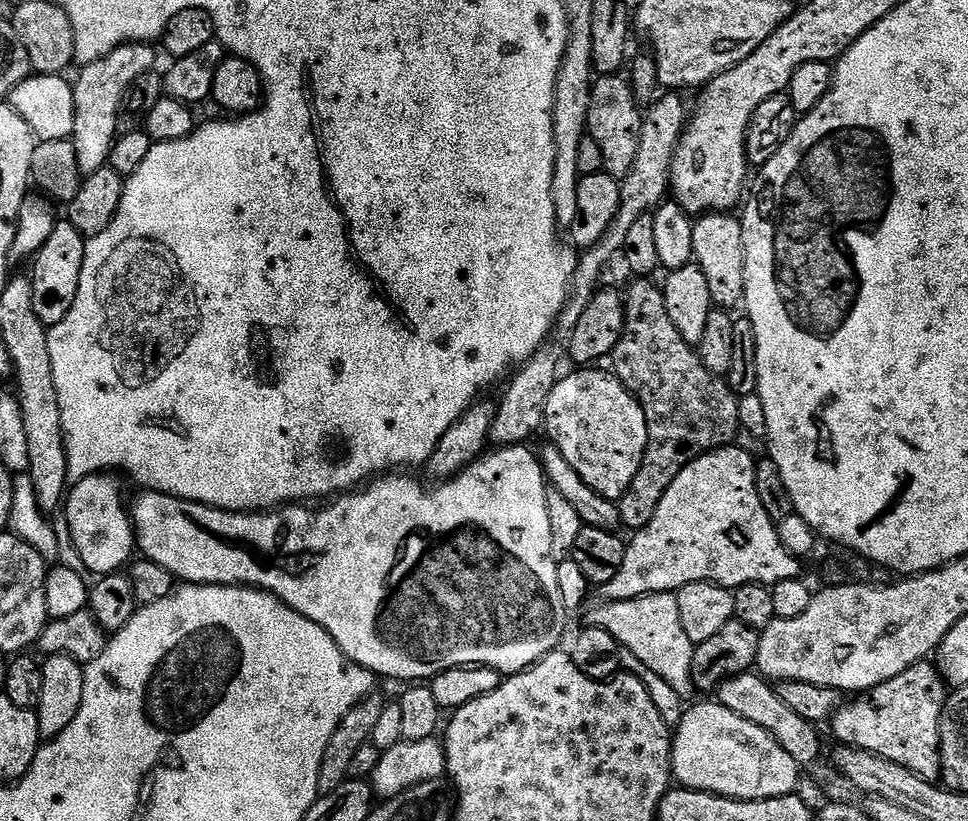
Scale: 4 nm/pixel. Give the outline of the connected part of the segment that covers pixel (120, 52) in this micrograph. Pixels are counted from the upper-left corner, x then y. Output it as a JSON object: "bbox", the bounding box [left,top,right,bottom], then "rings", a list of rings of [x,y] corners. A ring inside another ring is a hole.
{"bbox":[70,43,156,176],"rings":[[[151,43],[116,48],[106,54],[106,58],[98,58],[98,62],[90,62],[79,69],[80,77],[74,80],[72,89],[76,117],[70,139],[76,161],[84,176],[106,167],[112,144],[118,135],[116,115],[124,104],[124,95],[143,72],[150,71],[156,64],[156,52],[152,48],[155,47]]]}

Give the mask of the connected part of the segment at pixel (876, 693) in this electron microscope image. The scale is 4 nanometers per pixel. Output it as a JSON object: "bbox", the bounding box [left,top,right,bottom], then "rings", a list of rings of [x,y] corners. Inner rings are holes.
{"bbox":[830,663,946,781],"rings":[[[935,663],[910,666],[898,678],[882,682],[871,694],[849,699],[830,721],[839,743],[890,758],[906,770],[935,781],[940,774],[940,723],[946,699],[946,685]]]}

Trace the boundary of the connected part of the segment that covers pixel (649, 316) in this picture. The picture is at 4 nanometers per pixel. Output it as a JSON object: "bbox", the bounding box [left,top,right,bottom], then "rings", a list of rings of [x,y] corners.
{"bbox":[610,282,742,533],"rings":[[[632,282],[628,288],[628,296],[624,300],[624,332],[610,357],[611,371],[628,387],[628,391],[635,396],[644,408],[648,423],[648,445],[646,454],[642,458],[642,466],[630,482],[626,494],[619,498],[620,522],[626,529],[632,528],[633,533],[641,532],[654,518],[654,510],[658,502],[666,494],[666,490],[678,478],[678,474],[691,460],[696,460],[703,452],[711,452],[713,448],[727,448],[733,443],[742,429],[738,418],[740,401],[732,393],[732,389],[721,377],[710,374],[706,366],[702,366],[699,351],[678,334],[674,322],[670,322],[670,314],[666,314],[664,293],[652,282]]]}

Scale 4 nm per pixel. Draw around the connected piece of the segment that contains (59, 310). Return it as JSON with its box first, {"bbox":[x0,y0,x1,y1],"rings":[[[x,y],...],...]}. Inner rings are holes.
{"bbox":[30,218,85,329],"rings":[[[64,218],[56,223],[46,246],[42,246],[42,250],[38,250],[38,254],[31,261],[30,279],[34,290],[34,314],[38,314],[38,322],[42,322],[47,329],[62,322],[62,318],[66,318],[66,314],[70,314],[70,306],[74,306],[74,298],[78,298],[78,282],[82,282],[85,243],[85,236],[78,230],[74,230],[72,223]]]}

